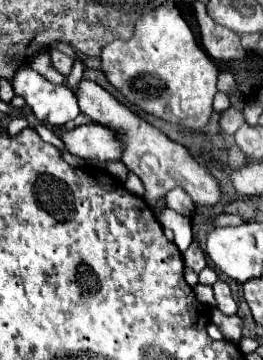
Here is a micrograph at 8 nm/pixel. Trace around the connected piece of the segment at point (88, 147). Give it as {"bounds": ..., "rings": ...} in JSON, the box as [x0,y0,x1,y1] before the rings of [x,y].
{"bounds":[62,123,124,169],"rings":[[[86,123],[62,135],[68,151],[76,157],[96,161],[98,169],[106,169],[108,161],[122,161],[124,143],[114,129],[100,123]]]}

